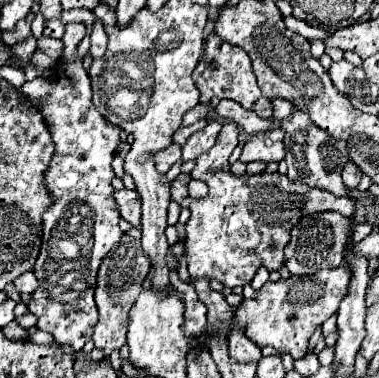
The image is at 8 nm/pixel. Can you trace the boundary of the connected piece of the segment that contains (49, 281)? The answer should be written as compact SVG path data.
M68 23L64 33L64 57L56 67L56 87L36 109L46 119L46 125L56 143L56 153L46 171L46 187L54 201L42 215L44 239L40 257L34 265L34 275L40 285L32 293L28 311L38 317L36 327L54 335L56 343L68 343L76 351L90 341L94 325L98 323L98 309L94 303L96 275L104 255L124 235L118 227L120 207L116 203L110 167L116 147L120 145L120 131L106 123L92 103L92 87L82 61L76 59L76 47L86 35L84 23Z

